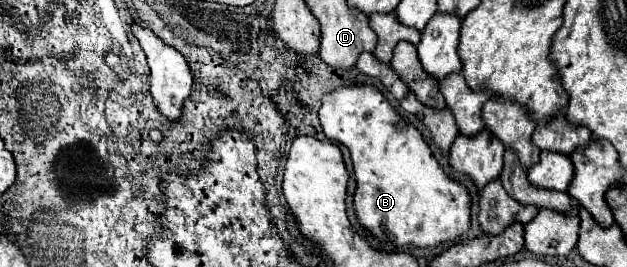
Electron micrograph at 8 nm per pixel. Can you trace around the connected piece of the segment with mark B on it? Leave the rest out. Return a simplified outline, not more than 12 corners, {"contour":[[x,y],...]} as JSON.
{"contour":[[375,87],[323,97],[351,153],[355,215],[381,243],[471,227],[467,189]]}

